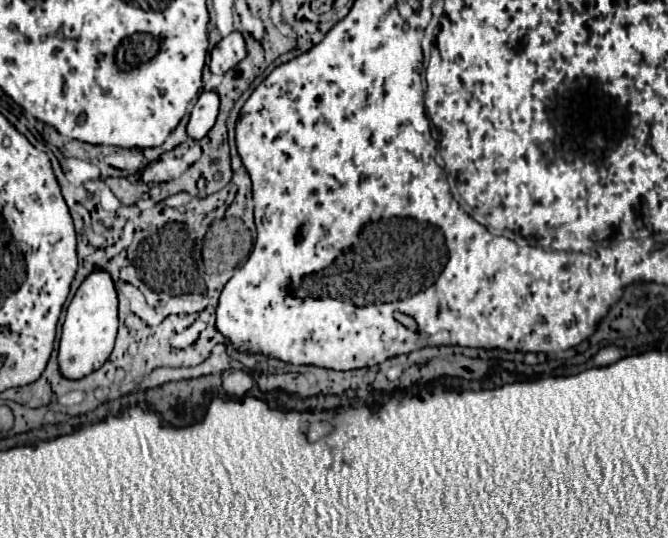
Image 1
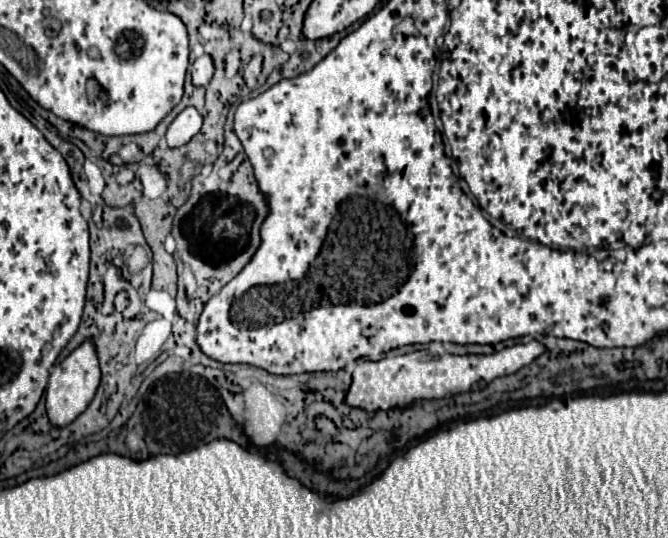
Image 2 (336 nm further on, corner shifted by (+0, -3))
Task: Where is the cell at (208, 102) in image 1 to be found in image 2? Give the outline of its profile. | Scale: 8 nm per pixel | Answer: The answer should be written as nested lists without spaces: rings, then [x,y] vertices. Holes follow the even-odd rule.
[[[185,108],[167,128],[165,132],[165,140],[171,148],[177,148],[177,146],[183,146],[185,142],[189,142],[195,134],[199,134],[201,130],[201,124],[203,124],[203,118],[201,114],[195,110],[195,108]]]

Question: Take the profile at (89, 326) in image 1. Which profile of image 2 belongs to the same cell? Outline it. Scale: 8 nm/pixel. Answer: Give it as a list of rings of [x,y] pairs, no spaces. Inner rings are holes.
[[[87,340],[51,370],[49,386],[47,386],[47,392],[45,392],[49,422],[57,428],[63,428],[63,426],[71,424],[93,400],[93,396],[97,392],[97,386],[99,386],[99,378],[101,378],[101,370],[99,370],[97,352],[95,352],[93,342]]]

